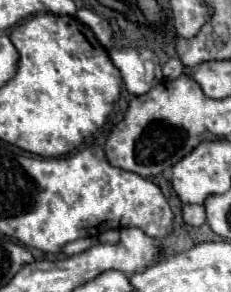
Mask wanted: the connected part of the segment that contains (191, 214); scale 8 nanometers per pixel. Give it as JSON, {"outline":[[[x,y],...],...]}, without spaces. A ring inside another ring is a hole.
{"outline":[[[182,205],[182,219],[184,223],[192,225],[192,227],[200,227],[202,223],[206,223],[204,217],[204,207],[202,205]]]}

